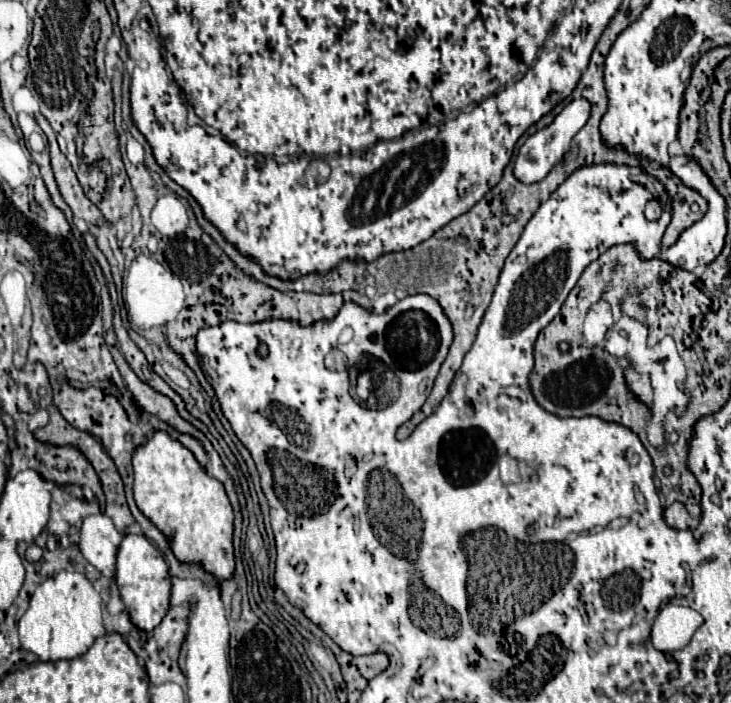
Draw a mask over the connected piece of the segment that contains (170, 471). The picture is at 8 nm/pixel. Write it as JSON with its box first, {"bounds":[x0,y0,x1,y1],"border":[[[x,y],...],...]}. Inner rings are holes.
{"bounds":[133,432,235,582],"border":[[[155,432],[143,448],[135,450],[133,456],[135,470],[135,502],[137,508],[163,532],[169,540],[175,558],[183,564],[199,564],[205,572],[213,574],[217,582],[231,580],[235,576],[235,556],[233,556],[233,510],[225,488],[219,480],[207,476],[207,472],[199,466],[195,456],[183,448],[179,442],[171,440],[165,432]]]}

